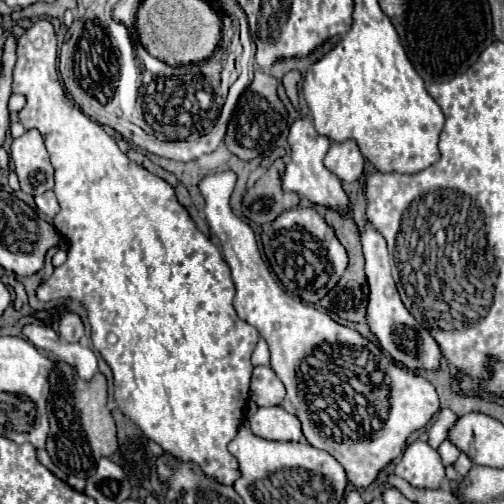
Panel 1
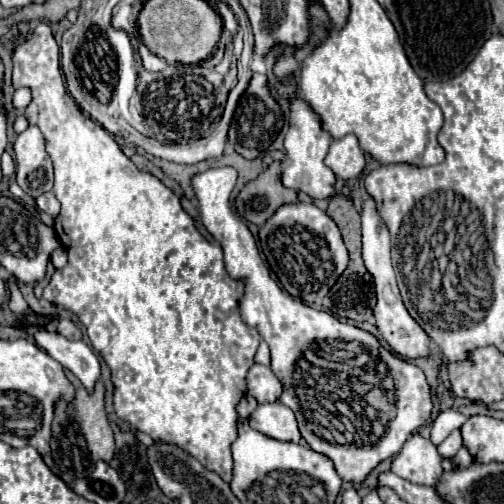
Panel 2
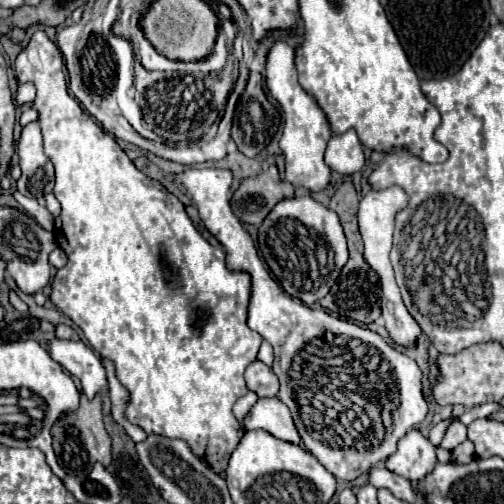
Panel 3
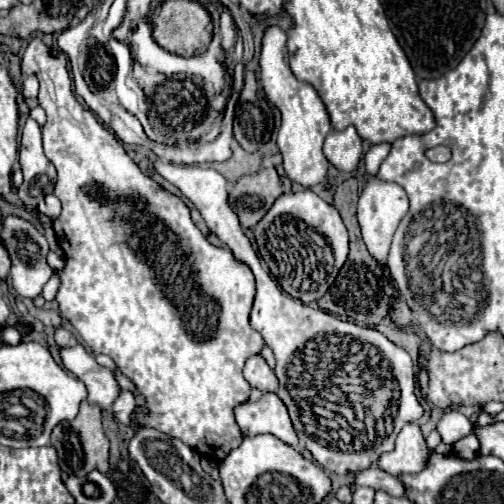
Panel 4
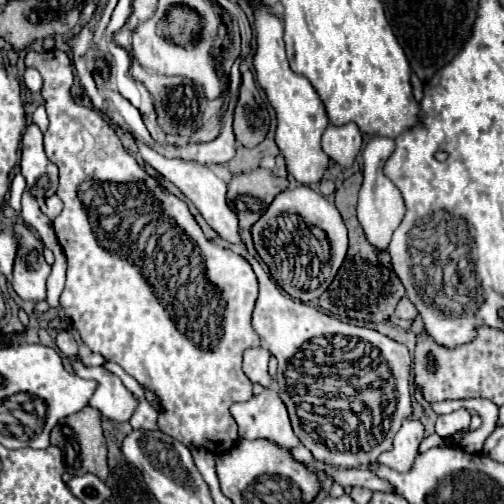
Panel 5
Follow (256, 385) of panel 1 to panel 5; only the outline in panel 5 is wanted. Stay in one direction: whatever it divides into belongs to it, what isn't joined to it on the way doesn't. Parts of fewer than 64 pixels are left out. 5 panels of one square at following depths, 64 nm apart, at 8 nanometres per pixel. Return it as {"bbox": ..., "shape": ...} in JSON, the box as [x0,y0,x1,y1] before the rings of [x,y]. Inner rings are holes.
{"bbox":[244,346,272,388],"shape":[[[262,346],[258,348],[248,348],[244,352],[244,374],[250,378],[250,382],[260,384],[264,388],[272,386],[272,376],[268,374],[268,358],[270,352]]]}

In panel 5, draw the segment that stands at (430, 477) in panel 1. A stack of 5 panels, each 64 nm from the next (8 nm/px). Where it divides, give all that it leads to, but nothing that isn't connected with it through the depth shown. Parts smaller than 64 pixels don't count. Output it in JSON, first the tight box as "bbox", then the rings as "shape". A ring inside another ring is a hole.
{"bbox":[378,420,424,472],"shape":[[[406,420],[394,436],[394,448],[382,452],[378,456],[378,462],[396,472],[408,472],[408,468],[412,468],[414,460],[418,458],[418,446],[422,442],[422,436],[424,426],[418,420]]]}

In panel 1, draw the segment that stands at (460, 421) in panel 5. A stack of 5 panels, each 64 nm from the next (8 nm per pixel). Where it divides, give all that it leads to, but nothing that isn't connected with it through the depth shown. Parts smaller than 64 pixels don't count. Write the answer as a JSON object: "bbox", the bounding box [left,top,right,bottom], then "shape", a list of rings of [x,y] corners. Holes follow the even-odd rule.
{"bbox":[438,440,460,466],"shape":[[[444,440],[444,442],[440,444],[440,448],[438,448],[438,454],[442,456],[442,462],[444,462],[446,466],[452,466],[452,464],[458,460],[460,450],[458,450],[458,448],[456,448],[452,442]]]}

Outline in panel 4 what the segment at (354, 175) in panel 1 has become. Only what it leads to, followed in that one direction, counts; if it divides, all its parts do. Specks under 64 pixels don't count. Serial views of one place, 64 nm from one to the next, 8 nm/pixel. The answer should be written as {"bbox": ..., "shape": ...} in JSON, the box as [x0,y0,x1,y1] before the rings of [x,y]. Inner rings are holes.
{"bbox":[324,126,362,172],"shape":[[[348,126],[346,130],[330,132],[324,140],[324,156],[342,172],[356,170],[362,158],[362,140],[356,134],[356,128]]]}

